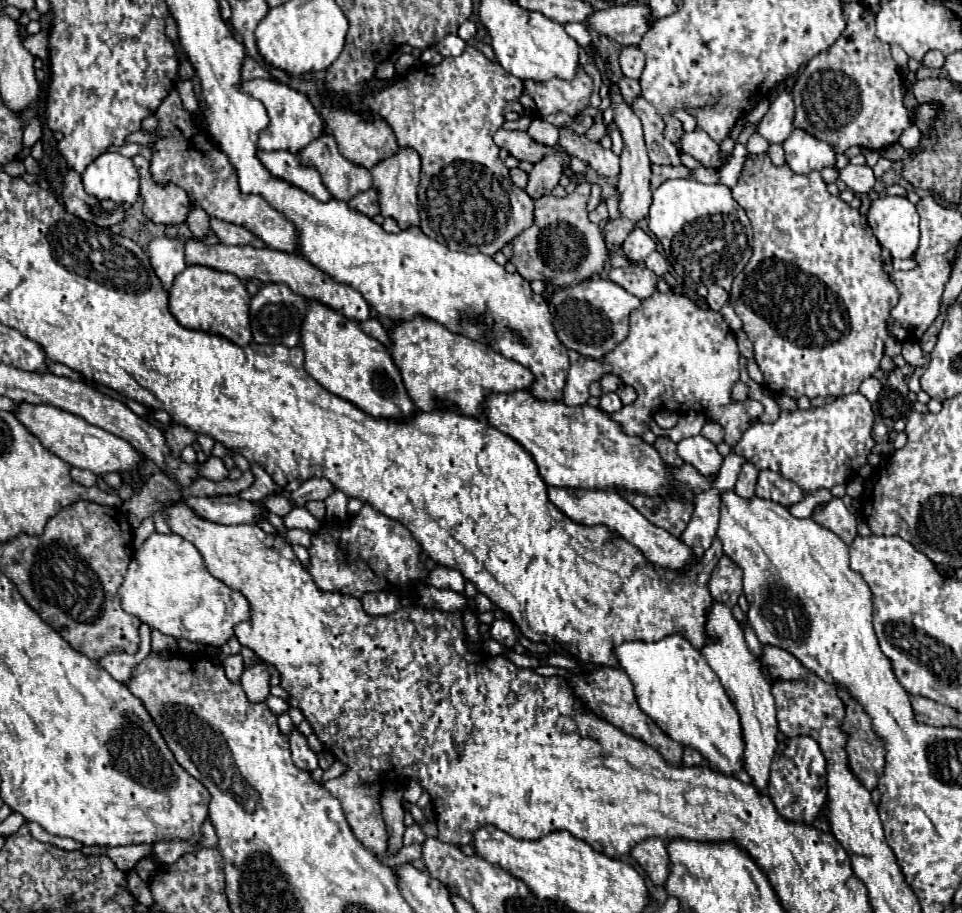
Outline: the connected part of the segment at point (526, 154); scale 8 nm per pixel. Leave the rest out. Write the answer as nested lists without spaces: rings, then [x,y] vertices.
[[[500,128],[494,134],[494,142],[498,148],[506,148],[512,156],[516,156],[518,160],[528,160],[532,164],[540,162],[548,152],[552,152],[550,146],[542,146],[536,144],[526,132],[522,130],[504,130]]]

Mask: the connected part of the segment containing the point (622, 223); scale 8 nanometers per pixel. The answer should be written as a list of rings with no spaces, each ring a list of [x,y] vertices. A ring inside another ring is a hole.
[[[610,86],[610,94],[612,94],[612,108],[614,108],[614,122],[618,126],[618,130],[622,132],[622,138],[624,138],[624,152],[620,156],[620,166],[622,166],[622,172],[618,176],[618,212],[620,212],[620,218],[616,220],[608,220],[604,224],[604,238],[608,244],[614,244],[614,246],[620,246],[626,236],[638,226],[640,220],[644,220],[648,216],[648,208],[652,204],[652,190],[650,190],[650,160],[648,160],[648,152],[646,152],[646,146],[644,146],[644,138],[642,138],[642,126],[640,126],[640,120],[638,116],[632,112],[632,108],[622,100],[622,96],[616,92],[614,86]]]

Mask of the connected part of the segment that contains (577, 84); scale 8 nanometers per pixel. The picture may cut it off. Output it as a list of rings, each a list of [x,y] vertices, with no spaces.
[[[578,66],[578,76],[574,76],[574,80],[548,80],[546,84],[534,84],[534,80],[526,80],[524,94],[532,96],[542,116],[558,112],[578,116],[584,106],[590,104],[592,78],[582,66]]]

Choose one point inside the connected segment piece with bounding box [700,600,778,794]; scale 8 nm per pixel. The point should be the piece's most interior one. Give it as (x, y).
(739, 671)

